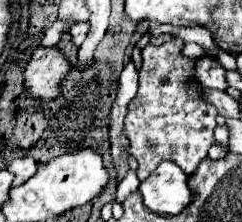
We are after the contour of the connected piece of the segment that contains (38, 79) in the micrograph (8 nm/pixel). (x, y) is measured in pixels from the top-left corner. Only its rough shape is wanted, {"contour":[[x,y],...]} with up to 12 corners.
{"contour":[[56,46],[36,48],[24,68],[34,100],[58,96],[70,64]]}

